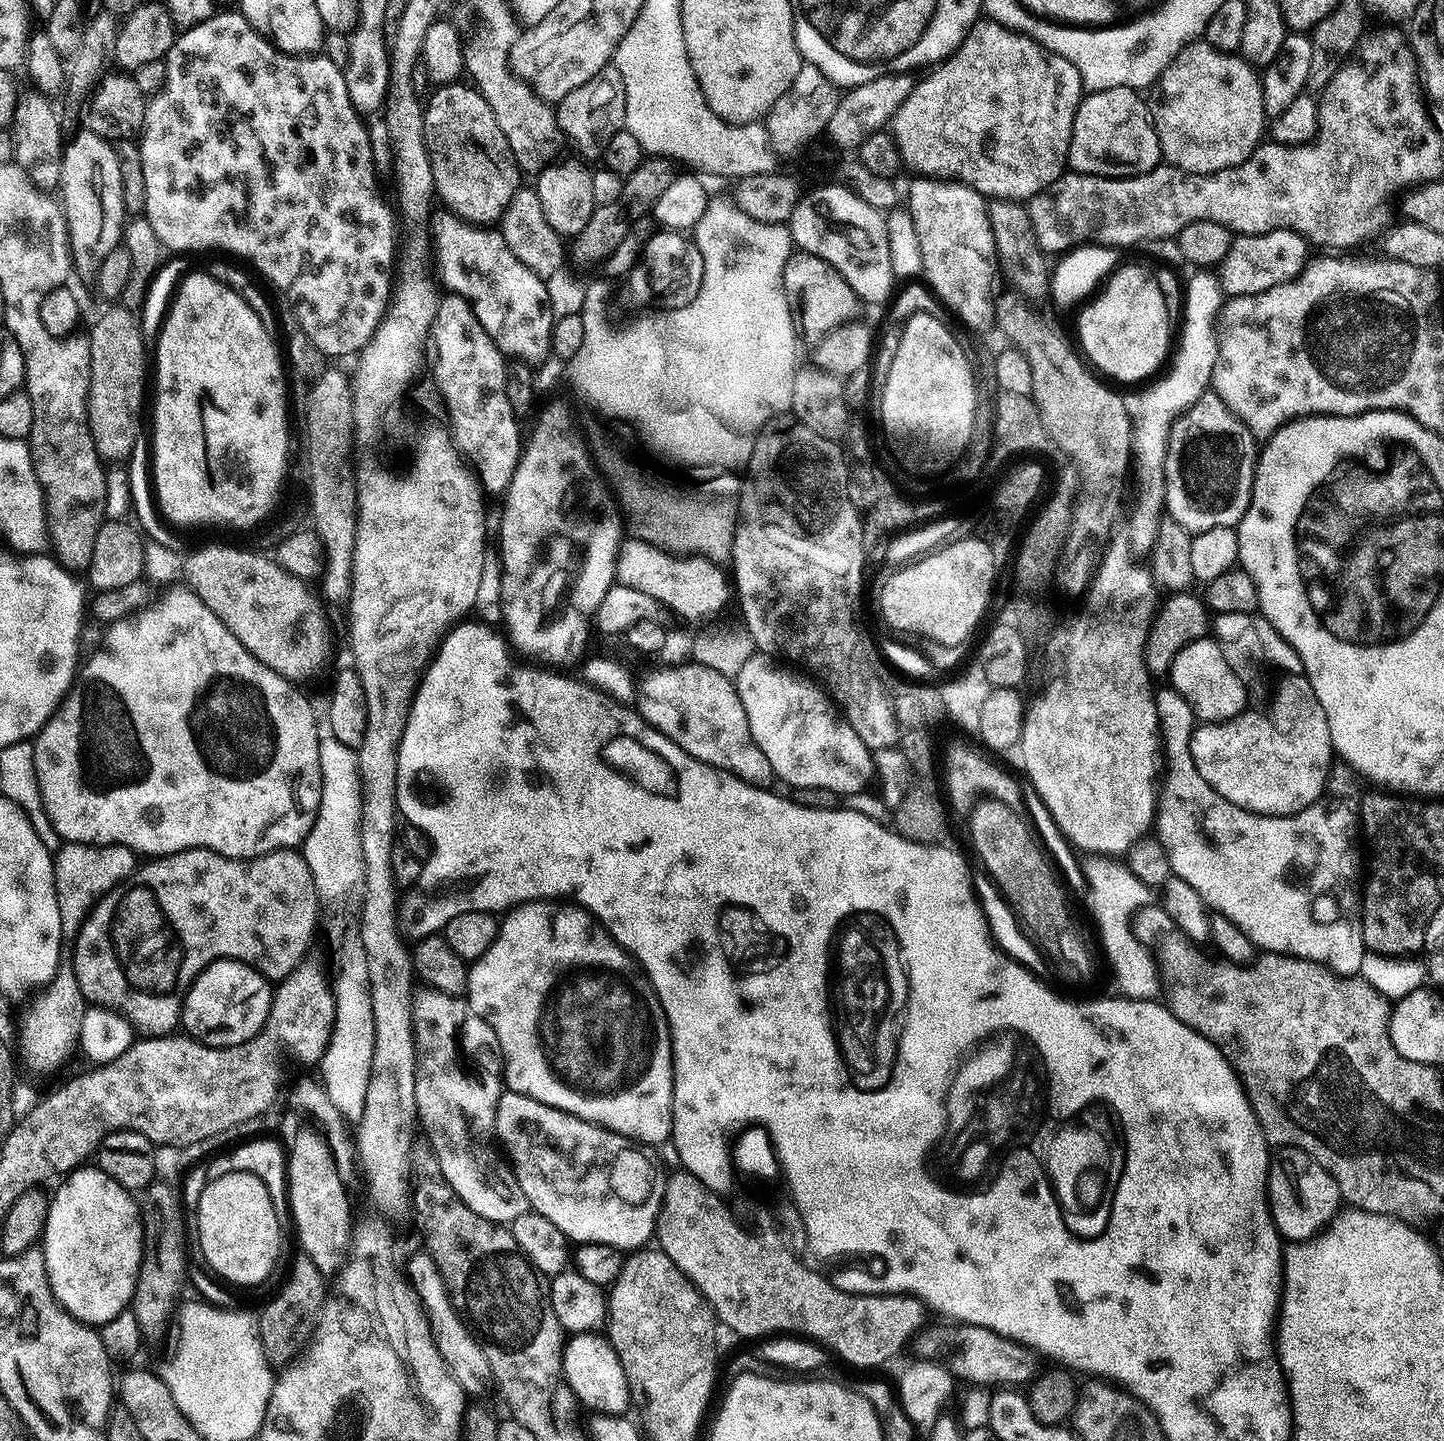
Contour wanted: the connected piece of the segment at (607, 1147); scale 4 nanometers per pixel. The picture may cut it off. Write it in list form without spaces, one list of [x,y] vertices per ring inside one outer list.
[[[511,1090],[501,1091],[496,1108],[495,1139],[506,1153],[531,1211],[550,1218],[550,1222],[577,1245],[605,1244],[621,1250],[637,1250],[653,1239],[666,1183],[666,1171],[660,1165],[655,1147],[637,1144],[622,1134],[599,1128],[574,1114],[566,1114]]]

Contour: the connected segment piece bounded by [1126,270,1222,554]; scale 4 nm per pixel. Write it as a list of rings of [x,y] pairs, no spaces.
[[[1196,270],[1191,274],[1193,276],[1186,280],[1184,314],[1178,328],[1178,347],[1166,371],[1144,386],[1149,388],[1141,387],[1136,390],[1141,392],[1134,393],[1132,397],[1129,395],[1126,400],[1128,417],[1132,419],[1134,480],[1136,476],[1136,501],[1130,504],[1130,511],[1126,516],[1126,529],[1128,528],[1128,540],[1132,543],[1133,550],[1144,554],[1151,553],[1162,513],[1165,511],[1164,463],[1170,430],[1176,419],[1190,406],[1194,406],[1194,402],[1198,402],[1198,398],[1202,398],[1204,392],[1209,391],[1216,361],[1216,333],[1222,307],[1220,281],[1208,270]]]

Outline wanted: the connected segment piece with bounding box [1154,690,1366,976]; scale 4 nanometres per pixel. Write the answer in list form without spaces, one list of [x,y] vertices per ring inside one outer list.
[[[1167,690],[1167,692],[1157,691],[1156,713],[1160,719],[1162,752],[1166,757],[1168,773],[1165,776],[1163,773],[1162,783],[1158,788],[1154,836],[1164,848],[1168,849],[1172,875],[1182,878],[1182,882],[1190,882],[1190,886],[1194,886],[1194,890],[1198,890],[1202,902],[1207,904],[1212,912],[1220,912],[1226,918],[1230,918],[1230,922],[1234,922],[1234,926],[1238,926],[1238,930],[1242,930],[1242,934],[1246,934],[1246,938],[1250,938],[1257,949],[1263,950],[1265,953],[1279,952],[1282,956],[1297,956],[1303,960],[1313,960],[1319,964],[1325,964],[1327,968],[1332,969],[1339,976],[1357,975],[1366,951],[1364,935],[1362,934],[1362,918],[1360,917],[1362,860],[1360,864],[1360,848],[1356,845],[1356,839],[1359,841],[1362,836],[1360,827],[1361,777],[1356,775],[1353,768],[1340,762],[1328,773],[1328,785],[1324,788],[1324,794],[1319,796],[1313,804],[1306,806],[1306,810],[1302,810],[1293,816],[1263,816],[1262,814],[1247,812],[1242,810],[1242,806],[1234,806],[1234,802],[1226,802],[1226,798],[1222,798],[1222,794],[1218,794],[1218,790],[1214,790],[1214,786],[1210,786],[1210,782],[1206,782],[1206,778],[1202,778],[1202,774],[1198,774],[1198,766],[1194,766],[1194,758],[1190,754],[1192,729],[1196,727],[1198,721],[1192,712],[1192,708],[1184,701],[1183,697],[1173,690]]]

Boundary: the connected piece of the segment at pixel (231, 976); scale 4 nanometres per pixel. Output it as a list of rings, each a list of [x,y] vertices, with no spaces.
[[[216,960],[197,976],[196,981],[188,988],[188,993],[184,995],[180,1024],[193,1040],[200,1040],[211,1048],[238,1046],[257,1036],[261,1028],[267,1025],[273,991],[269,980],[257,968],[251,968],[243,960]]]

